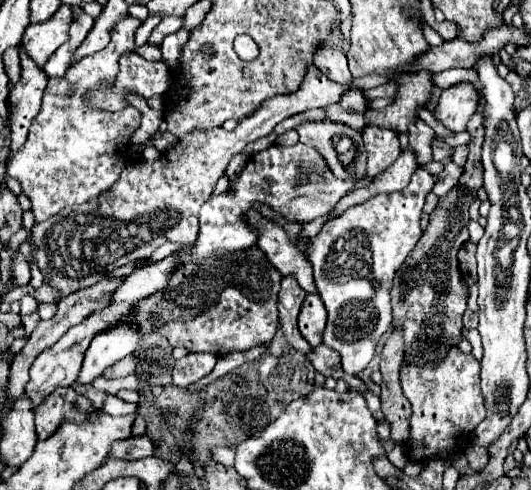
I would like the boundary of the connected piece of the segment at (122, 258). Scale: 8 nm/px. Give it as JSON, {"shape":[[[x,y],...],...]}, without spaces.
{"shape":[[[313,65],[307,69],[307,77],[297,93],[267,99],[251,117],[243,119],[235,131],[225,131],[223,127],[211,131],[195,129],[173,149],[161,153],[157,163],[129,161],[119,181],[95,201],[67,207],[55,217],[35,223],[35,259],[41,273],[49,275],[51,285],[65,297],[73,291],[95,285],[113,267],[149,259],[165,241],[191,245],[199,231],[199,207],[211,197],[229,159],[235,153],[241,153],[247,143],[267,137],[283,119],[313,107],[329,107],[337,103],[341,91],[341,85],[327,79],[327,75]]]}

